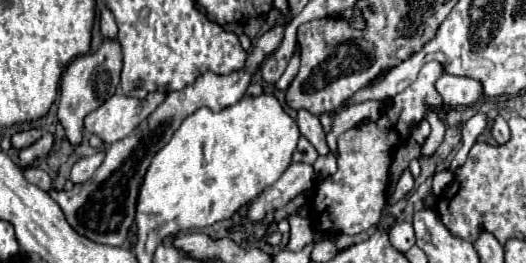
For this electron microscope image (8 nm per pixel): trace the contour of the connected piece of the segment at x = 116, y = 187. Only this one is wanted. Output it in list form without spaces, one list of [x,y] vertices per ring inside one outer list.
[[[277,22],[275,28],[271,28],[257,40],[251,56],[247,58],[247,66],[241,72],[233,72],[229,76],[217,76],[213,72],[203,72],[201,76],[197,76],[197,80],[193,84],[185,86],[183,90],[169,92],[167,98],[157,106],[157,110],[153,114],[149,114],[149,118],[143,120],[131,132],[131,136],[109,146],[107,156],[105,156],[103,164],[95,170],[93,178],[89,178],[83,184],[75,184],[73,190],[51,188],[49,196],[59,204],[67,222],[71,224],[71,228],[83,230],[83,236],[97,244],[123,246],[129,240],[131,226],[135,226],[135,222],[133,222],[135,220],[135,200],[137,200],[137,192],[141,186],[141,178],[143,178],[153,154],[157,150],[161,150],[169,142],[169,138],[173,136],[177,126],[181,126],[181,122],[189,114],[199,110],[201,106],[207,106],[213,112],[219,112],[223,108],[237,104],[245,96],[245,90],[251,82],[253,72],[261,66],[263,58],[281,44],[281,40],[283,40],[283,26],[281,26],[281,22]]]

